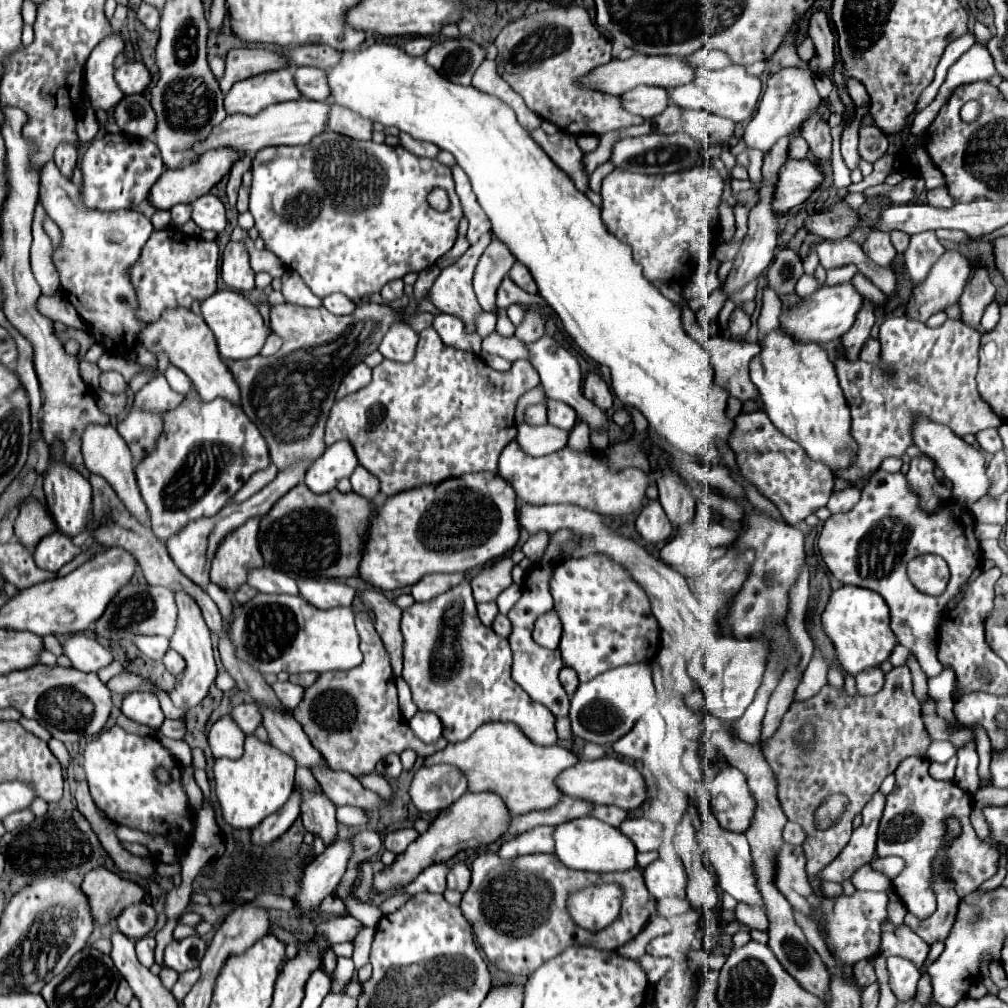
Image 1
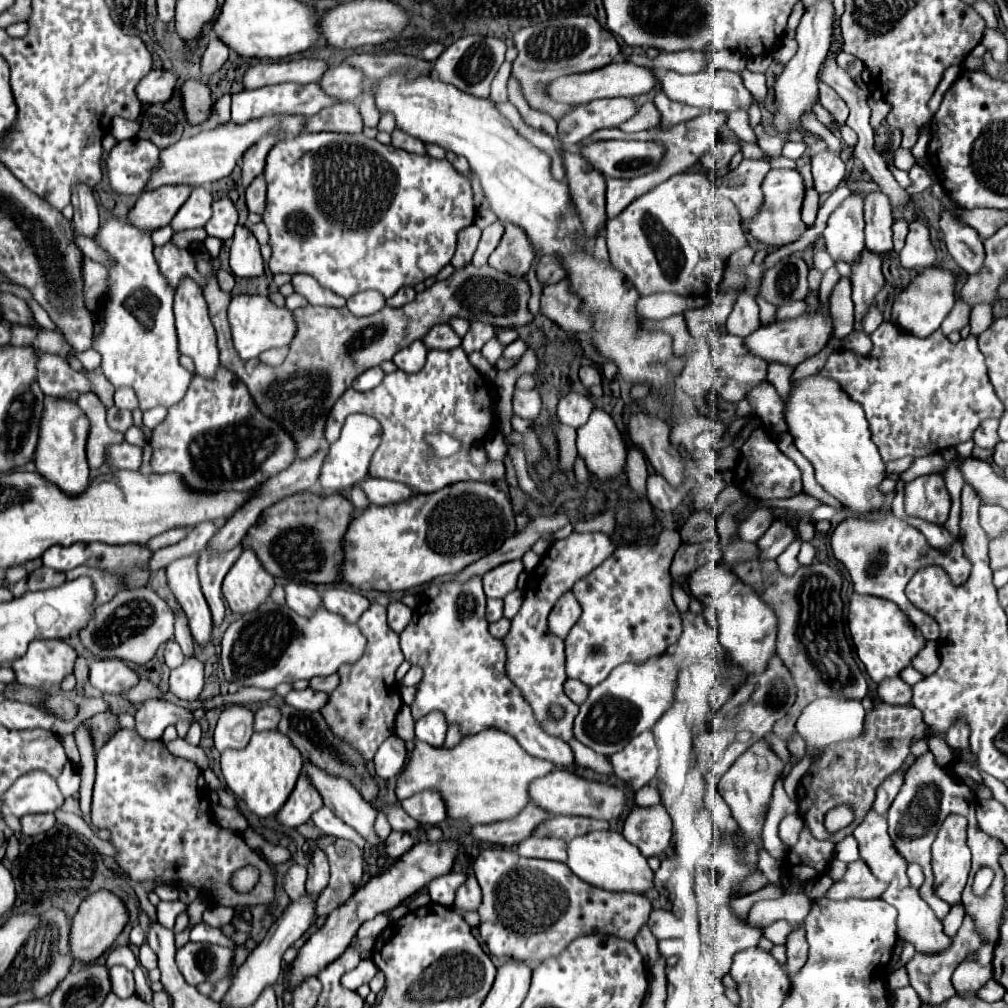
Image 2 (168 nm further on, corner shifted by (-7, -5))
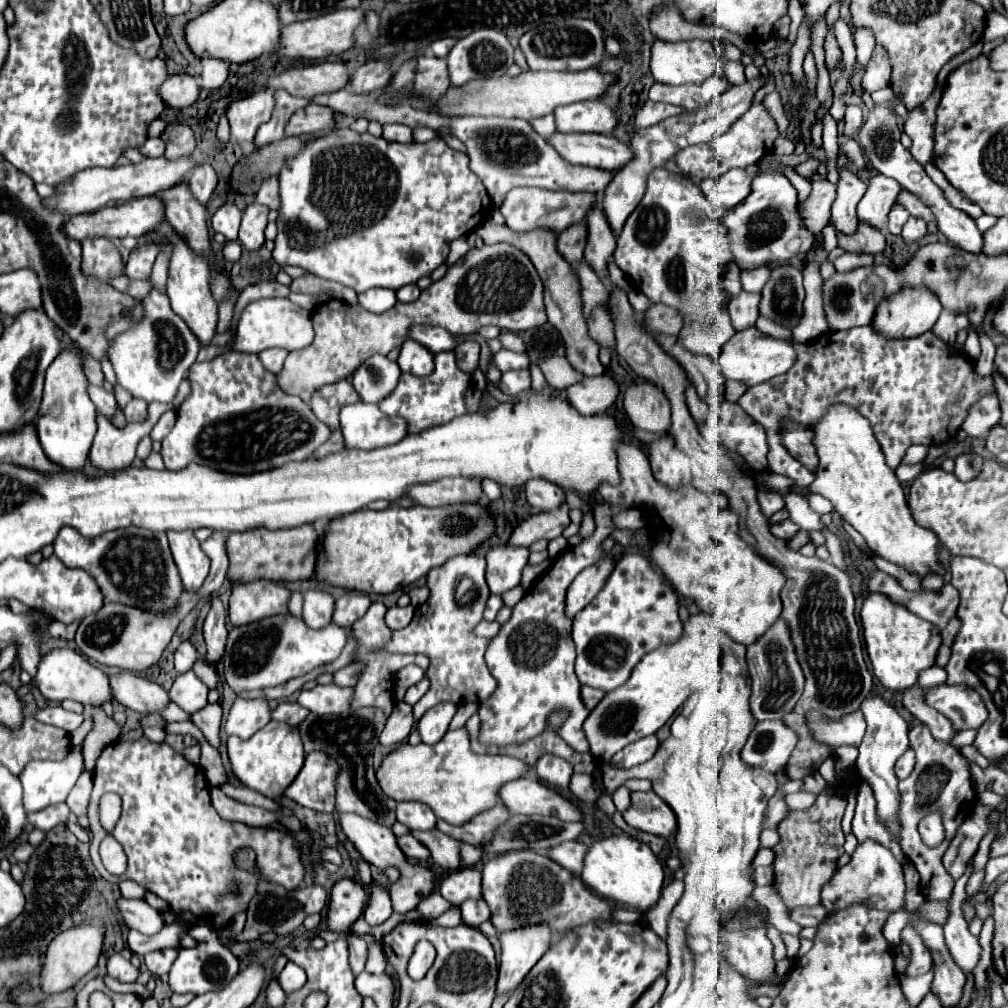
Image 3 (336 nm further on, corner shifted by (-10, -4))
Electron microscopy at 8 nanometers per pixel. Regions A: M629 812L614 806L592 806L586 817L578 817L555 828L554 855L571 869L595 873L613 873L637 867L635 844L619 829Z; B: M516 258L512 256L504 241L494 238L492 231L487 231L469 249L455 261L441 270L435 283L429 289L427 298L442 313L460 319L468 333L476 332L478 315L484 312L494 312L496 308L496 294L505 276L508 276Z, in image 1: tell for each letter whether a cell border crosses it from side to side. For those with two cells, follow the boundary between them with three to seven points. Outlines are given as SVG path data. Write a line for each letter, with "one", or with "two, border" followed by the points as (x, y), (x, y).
A: two, border (588, 816), (595, 816), (599, 820), (617, 828)
B: two, border (493, 237), (478, 258), (471, 279), (476, 300), (484, 311)

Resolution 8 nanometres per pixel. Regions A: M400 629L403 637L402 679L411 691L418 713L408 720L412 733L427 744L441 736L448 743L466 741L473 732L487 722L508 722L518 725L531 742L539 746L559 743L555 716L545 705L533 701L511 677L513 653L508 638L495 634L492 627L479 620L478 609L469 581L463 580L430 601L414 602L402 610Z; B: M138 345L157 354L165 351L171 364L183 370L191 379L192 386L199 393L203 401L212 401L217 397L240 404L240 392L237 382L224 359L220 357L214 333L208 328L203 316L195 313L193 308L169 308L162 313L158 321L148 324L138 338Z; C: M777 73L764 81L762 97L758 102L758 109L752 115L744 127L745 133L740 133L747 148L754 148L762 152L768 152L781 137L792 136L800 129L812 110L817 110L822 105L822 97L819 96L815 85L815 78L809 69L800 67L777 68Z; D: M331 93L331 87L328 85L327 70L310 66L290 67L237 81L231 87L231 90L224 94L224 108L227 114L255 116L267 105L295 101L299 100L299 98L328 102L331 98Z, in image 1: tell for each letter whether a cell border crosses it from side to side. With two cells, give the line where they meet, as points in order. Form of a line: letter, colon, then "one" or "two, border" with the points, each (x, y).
A: two, border (418, 711), (429, 710), (432, 712), (441, 723), (442, 735)
B: one
C: one
D: two, border (293, 68), (294, 83), (302, 97)

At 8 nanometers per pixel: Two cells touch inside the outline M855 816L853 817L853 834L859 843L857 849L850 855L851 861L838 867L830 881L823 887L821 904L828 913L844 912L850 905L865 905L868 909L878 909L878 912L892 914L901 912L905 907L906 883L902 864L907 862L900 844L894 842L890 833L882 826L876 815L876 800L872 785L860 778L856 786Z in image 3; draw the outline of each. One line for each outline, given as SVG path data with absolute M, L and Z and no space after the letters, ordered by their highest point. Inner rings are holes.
M860 778L860 783L856 786L855 792L857 806L854 810L852 832L857 837L856 839L863 842L866 838L872 838L881 842L881 845L893 852L897 861L900 861L901 864L907 862L905 853L900 849L900 844L894 842L894 838L886 832L886 828L878 820L872 785L869 784L868 780Z
M866 838L859 842L857 849L850 855L851 861L838 867L830 881L823 887L821 904L828 913L844 912L850 905L865 905L868 909L892 914L901 912L905 907L906 883L902 864L881 842Z

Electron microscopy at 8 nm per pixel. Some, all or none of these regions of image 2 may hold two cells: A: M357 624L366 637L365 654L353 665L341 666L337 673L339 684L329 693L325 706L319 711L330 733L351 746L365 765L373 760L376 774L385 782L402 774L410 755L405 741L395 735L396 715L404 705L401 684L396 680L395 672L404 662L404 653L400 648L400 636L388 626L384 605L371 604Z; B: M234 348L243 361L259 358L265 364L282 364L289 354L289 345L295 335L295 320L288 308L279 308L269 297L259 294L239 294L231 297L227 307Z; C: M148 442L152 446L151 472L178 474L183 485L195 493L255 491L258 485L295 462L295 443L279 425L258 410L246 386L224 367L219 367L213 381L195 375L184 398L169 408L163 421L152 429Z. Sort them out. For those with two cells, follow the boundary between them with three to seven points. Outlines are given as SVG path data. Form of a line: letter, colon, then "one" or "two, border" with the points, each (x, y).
A: two, border (394, 735), (390, 735), (377, 748), (373, 755), (374, 760)
B: two, border (288, 347), (284, 345), (266, 349), (259, 357)
C: one

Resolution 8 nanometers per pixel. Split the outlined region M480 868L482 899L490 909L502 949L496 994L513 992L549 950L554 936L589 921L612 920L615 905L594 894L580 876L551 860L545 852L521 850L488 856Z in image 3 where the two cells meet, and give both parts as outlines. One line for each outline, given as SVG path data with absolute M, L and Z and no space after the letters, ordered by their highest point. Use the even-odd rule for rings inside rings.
M521 850L504 855L488 856L482 861L480 868L482 870L482 899L490 909L490 920L498 933L546 922L551 926L553 936L559 936L589 921L612 920L615 905L594 894L582 882L580 876L570 873L568 869L551 860L545 852Z
M546 922L498 933L501 958L498 964L496 994L513 992L537 961L549 950L554 936Z

